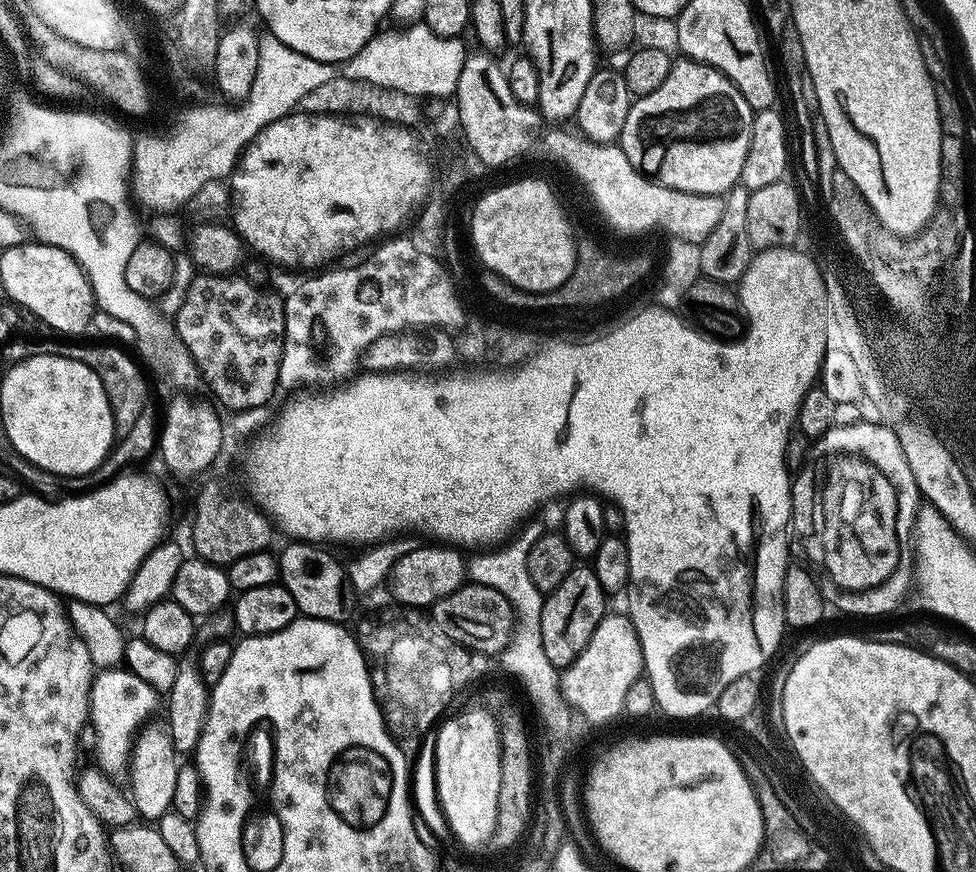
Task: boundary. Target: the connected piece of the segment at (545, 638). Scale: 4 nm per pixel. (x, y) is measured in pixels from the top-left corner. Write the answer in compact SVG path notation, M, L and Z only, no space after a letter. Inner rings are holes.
M573 566L557 588L544 596L541 616L542 647L557 670L563 670L576 661L578 654L590 642L594 630L604 621L604 599L604 587L588 566Z

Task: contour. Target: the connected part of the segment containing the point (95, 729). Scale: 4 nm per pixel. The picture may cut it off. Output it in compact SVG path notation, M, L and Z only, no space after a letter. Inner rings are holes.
M109 667L97 671L92 677L92 689L88 691L88 716L92 720L92 736L96 739L95 767L109 778L122 777L129 771L132 759L133 741L137 739L136 728L128 724L135 718L144 724L156 708L158 694L142 682L134 673L123 667Z

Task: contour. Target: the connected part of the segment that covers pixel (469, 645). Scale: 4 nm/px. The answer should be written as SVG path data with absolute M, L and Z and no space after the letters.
M466 582L458 590L446 594L437 604L431 605L430 615L433 622L456 641L461 649L483 652L492 658L500 654L511 642L512 628L516 624L516 614L502 593L488 585Z

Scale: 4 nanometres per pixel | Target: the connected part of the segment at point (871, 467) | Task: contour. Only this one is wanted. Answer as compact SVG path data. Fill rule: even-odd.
M859 422L852 425L835 425L828 429L827 433L819 438L811 441L812 449L806 454L806 459L803 461L808 465L808 472L795 473L792 480L792 508L800 508L800 536L804 536L804 544L808 544L809 561L817 564L818 567L824 568L824 572L828 575L828 580L833 584L832 589L827 589L826 596L836 608L841 608L844 612L852 612L856 608L856 604L860 607L860 612L864 616L880 616L883 612L888 612L904 595L908 592L908 587L914 584L914 576L908 572L896 572L900 568L900 559L908 552L908 544L904 540L900 540L900 532L911 533L916 523L918 513L922 507L922 497L920 489L917 488L914 482L914 474L910 472L910 466L904 457L904 451L899 444L899 439L896 437L892 429L885 426L883 423L875 422L876 424L866 424Z

